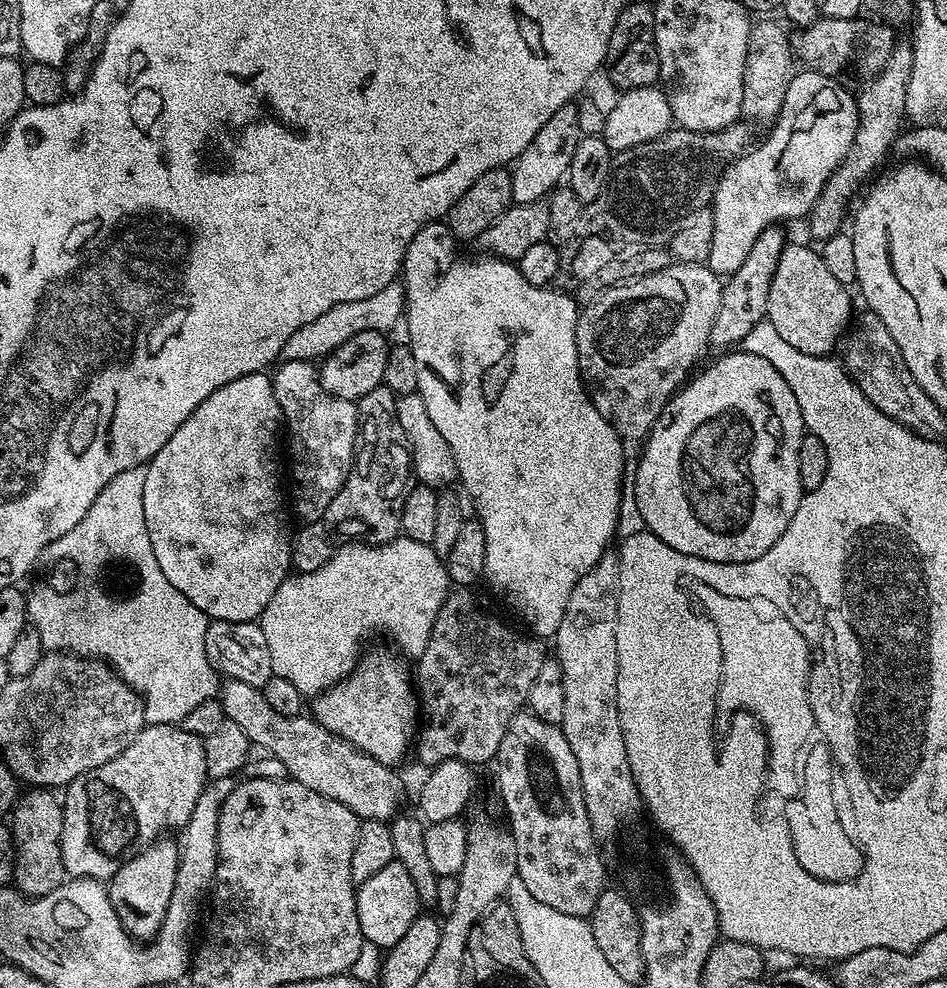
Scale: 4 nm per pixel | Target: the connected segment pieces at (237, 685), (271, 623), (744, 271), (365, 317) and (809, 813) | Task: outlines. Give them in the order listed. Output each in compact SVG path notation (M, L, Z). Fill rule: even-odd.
M225 679L221 683L218 699L225 719L241 727L251 745L257 745L280 760L287 771L285 773L301 782L302 786L342 802L360 820L388 822L401 811L404 784L396 770L391 765L370 758L337 735L330 734L313 717L279 714L266 701L261 689L237 679Z
M403 534L382 545L341 543L333 551L332 557L316 570L289 575L282 586L274 590L274 598L270 598L264 607L258 623L262 634L266 634L272 675L286 678L286 682L294 682L301 696L315 698L350 675L362 655L364 639L375 632L385 632L405 657L418 658L426 650L426 642L430 642L434 618L438 618L438 610L442 610L449 591L445 561L431 544L414 542Z
M773 226L762 230L762 234L754 238L754 246L750 246L746 262L742 262L742 266L738 266L738 270L734 270L731 276L723 281L718 314L708 339L713 349L732 350L743 345L746 334L750 334L750 330L754 330L758 322L766 319L770 282L774 280L774 270L778 270L778 258L782 258L782 250L790 243L790 236L782 229L783 227Z
M394 282L378 294L370 294L370 298L362 298L358 302L342 302L334 306L334 310L326 310L314 318L314 322L306 322L306 326L298 326L294 334L290 334L282 356L284 360L311 360L319 362L329 356L342 342L354 338L354 334L362 334L362 330L374 330L385 334L391 333L391 328L396 323L401 323L406 312L406 288L403 283Z
M827 746L802 769L795 798L786 798L782 817L789 835L790 851L811 880L819 884L856 883L868 868L867 844L857 824L855 799L846 782L846 769L839 765Z

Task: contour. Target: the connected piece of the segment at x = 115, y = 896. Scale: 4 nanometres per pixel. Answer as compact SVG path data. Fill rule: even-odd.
M172 838L155 840L148 848L143 848L107 881L108 896L116 908L118 918L124 929L138 942L147 942L158 934L158 930L166 918L170 896L174 893L175 876L179 870L180 847Z

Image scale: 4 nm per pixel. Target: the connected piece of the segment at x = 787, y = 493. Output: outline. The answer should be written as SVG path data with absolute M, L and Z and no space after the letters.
M732 350L717 356L720 357L709 368L701 367L687 383L672 393L667 406L643 441L644 453L636 464L636 508L644 519L643 527L647 531L684 554L723 564L750 562L754 558L762 558L762 554L766 554L766 550L770 550L770 546L782 538L786 526L790 526L790 518L794 518L794 510L798 510L802 495L798 478L798 446L806 435L806 429L802 422L802 410L798 410L798 398L794 398L790 386L786 386L786 378L782 378L782 374L778 374L778 370L774 370L766 358L758 358L758 354L743 350Z

